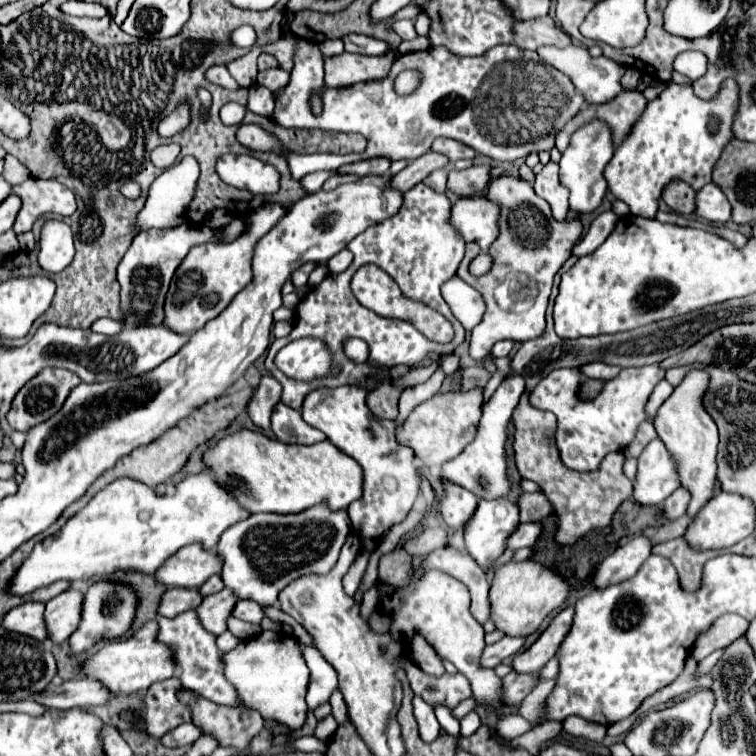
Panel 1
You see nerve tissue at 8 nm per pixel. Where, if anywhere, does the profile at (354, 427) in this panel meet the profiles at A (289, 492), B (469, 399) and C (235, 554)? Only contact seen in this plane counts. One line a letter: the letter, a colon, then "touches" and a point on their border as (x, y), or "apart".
A: touches (355, 462)
B: touches (405, 419)
C: touches (349, 520)

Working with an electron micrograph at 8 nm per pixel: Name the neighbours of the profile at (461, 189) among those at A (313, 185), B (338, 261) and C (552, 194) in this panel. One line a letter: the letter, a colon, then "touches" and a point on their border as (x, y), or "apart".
A: apart
B: apart
C: apart

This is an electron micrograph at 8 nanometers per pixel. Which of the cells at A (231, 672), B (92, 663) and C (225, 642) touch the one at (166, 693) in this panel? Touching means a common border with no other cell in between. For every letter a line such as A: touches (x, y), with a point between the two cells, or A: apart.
A: apart
B: touches (158, 682)
C: apart

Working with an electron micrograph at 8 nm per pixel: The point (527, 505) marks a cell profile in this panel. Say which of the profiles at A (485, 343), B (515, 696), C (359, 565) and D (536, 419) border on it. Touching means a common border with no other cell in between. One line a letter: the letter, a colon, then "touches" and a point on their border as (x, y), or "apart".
A: apart
B: apart
C: apart
D: touches (547, 500)

